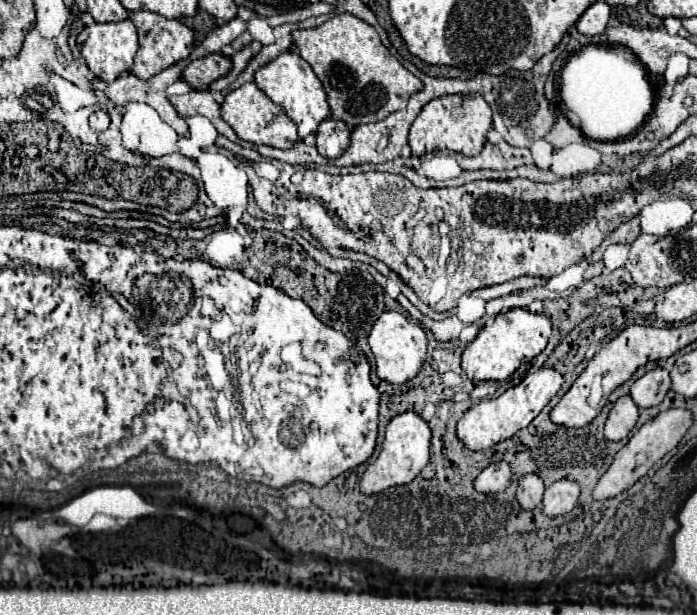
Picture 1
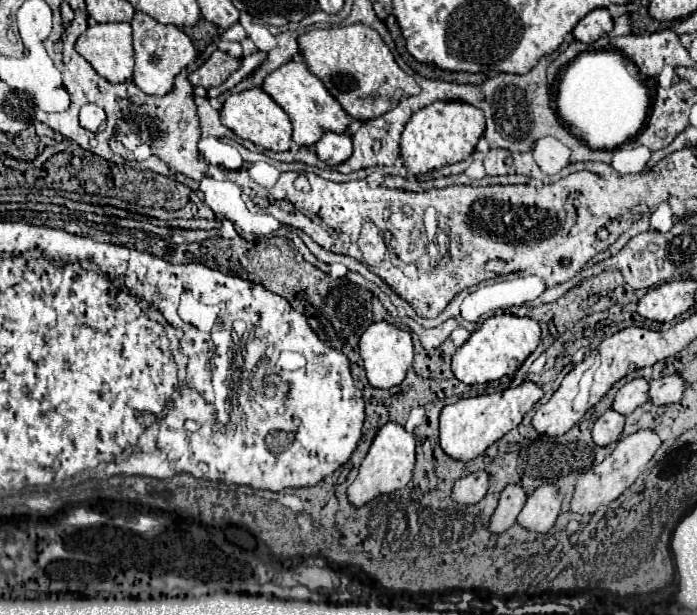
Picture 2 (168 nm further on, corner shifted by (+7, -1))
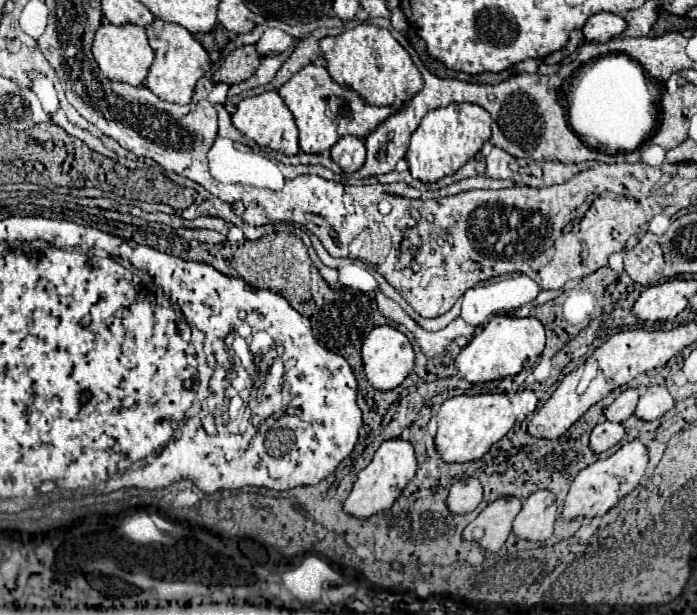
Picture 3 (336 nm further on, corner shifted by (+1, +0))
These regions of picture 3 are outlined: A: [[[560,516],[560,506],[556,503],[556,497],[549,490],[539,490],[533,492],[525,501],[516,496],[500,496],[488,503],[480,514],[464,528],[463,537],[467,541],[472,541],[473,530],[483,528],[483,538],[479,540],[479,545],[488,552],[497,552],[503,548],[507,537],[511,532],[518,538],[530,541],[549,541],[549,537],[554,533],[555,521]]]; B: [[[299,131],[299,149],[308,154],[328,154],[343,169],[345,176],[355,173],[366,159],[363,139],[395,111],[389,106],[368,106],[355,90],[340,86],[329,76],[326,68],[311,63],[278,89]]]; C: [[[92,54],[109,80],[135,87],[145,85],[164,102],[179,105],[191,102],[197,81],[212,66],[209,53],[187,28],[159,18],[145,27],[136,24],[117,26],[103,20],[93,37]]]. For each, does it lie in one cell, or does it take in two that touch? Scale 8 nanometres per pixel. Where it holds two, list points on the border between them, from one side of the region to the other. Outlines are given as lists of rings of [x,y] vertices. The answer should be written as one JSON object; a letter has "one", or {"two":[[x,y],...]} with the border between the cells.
{"A":{"two":[[522,501],[520,510],[512,521],[512,531]]},"B":{"two":[[362,140],[355,135],[343,135],[329,149],[328,154]]},"C":{"two":[[145,27],[153,58],[147,68],[143,84]]}}

